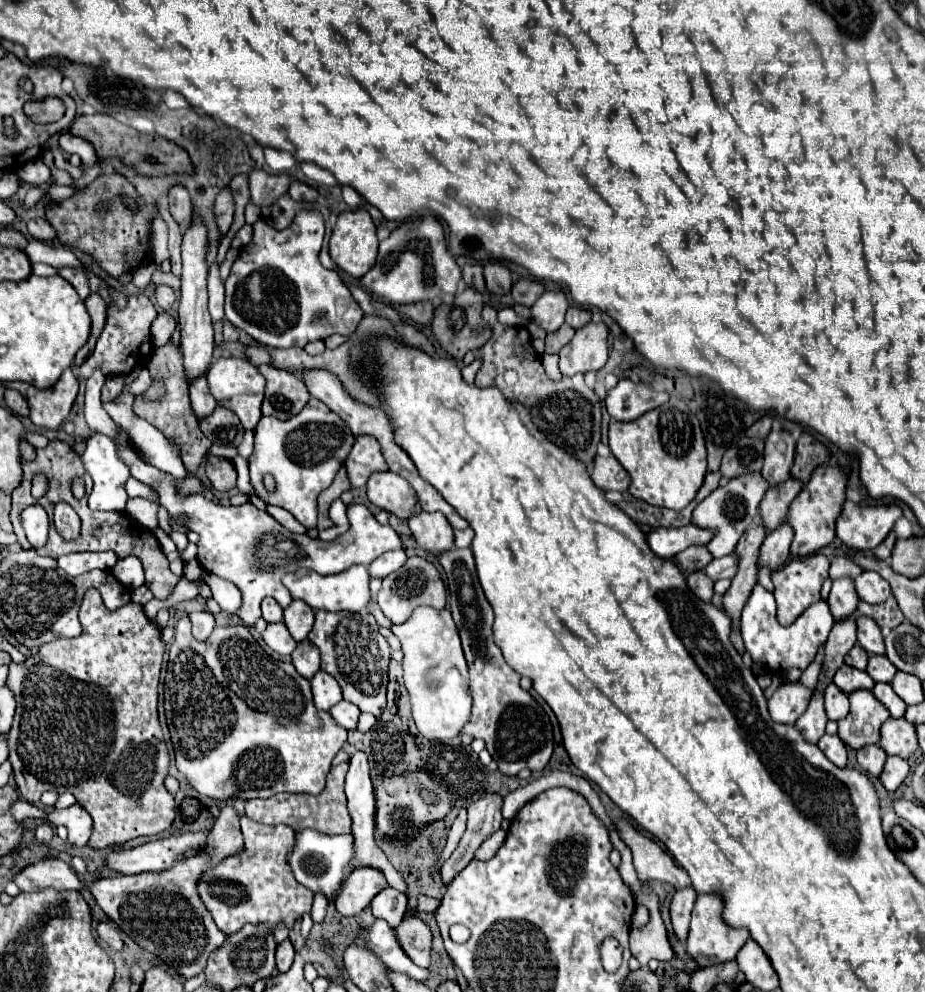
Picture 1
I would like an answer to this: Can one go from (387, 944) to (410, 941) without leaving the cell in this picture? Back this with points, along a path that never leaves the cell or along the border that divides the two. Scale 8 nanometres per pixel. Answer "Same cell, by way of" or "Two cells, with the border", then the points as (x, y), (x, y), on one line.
Two cells, with the border (396, 929), (396, 937), (399, 939), (399, 944), (404, 953), (407, 953), (407, 956), (417, 966), (431, 969)

